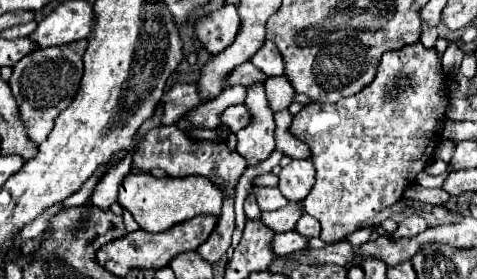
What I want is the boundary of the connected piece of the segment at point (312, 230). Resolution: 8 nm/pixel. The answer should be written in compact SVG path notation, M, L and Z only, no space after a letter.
M304 214L296 224L296 232L302 234L302 236L308 236L308 238L310 236L320 236L320 230L322 230L320 222L310 214Z

